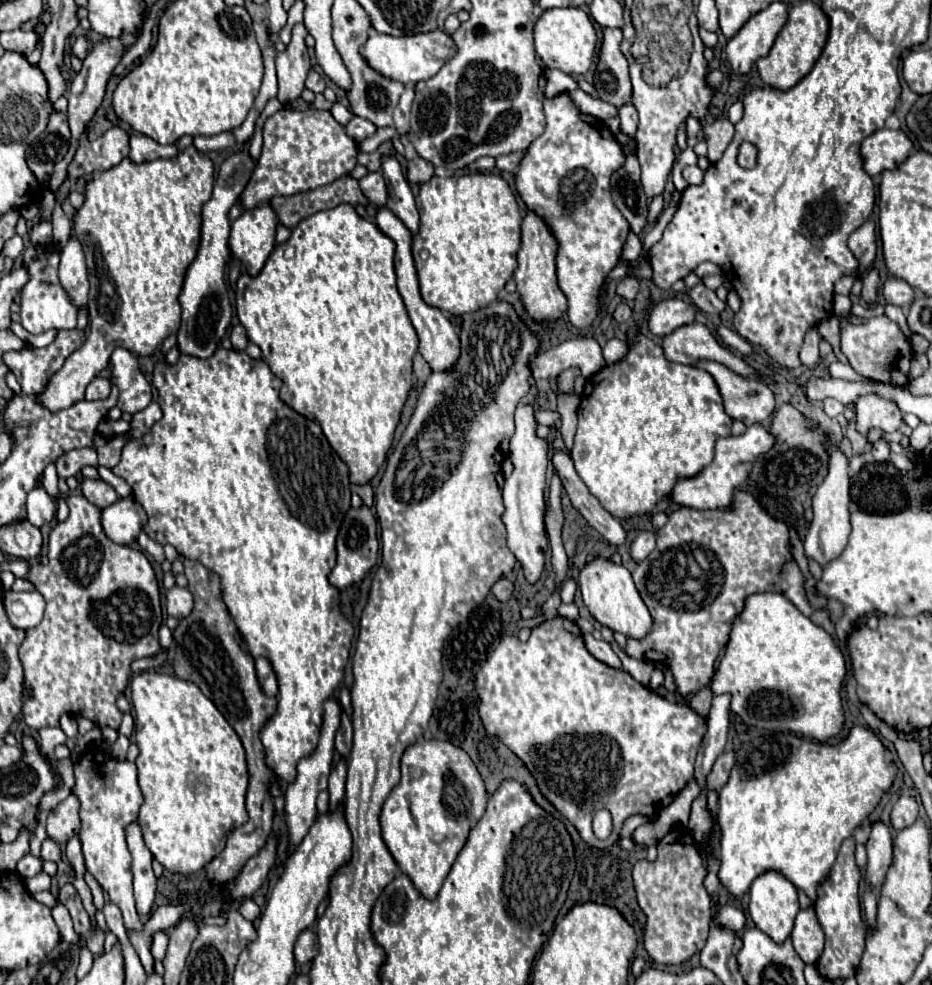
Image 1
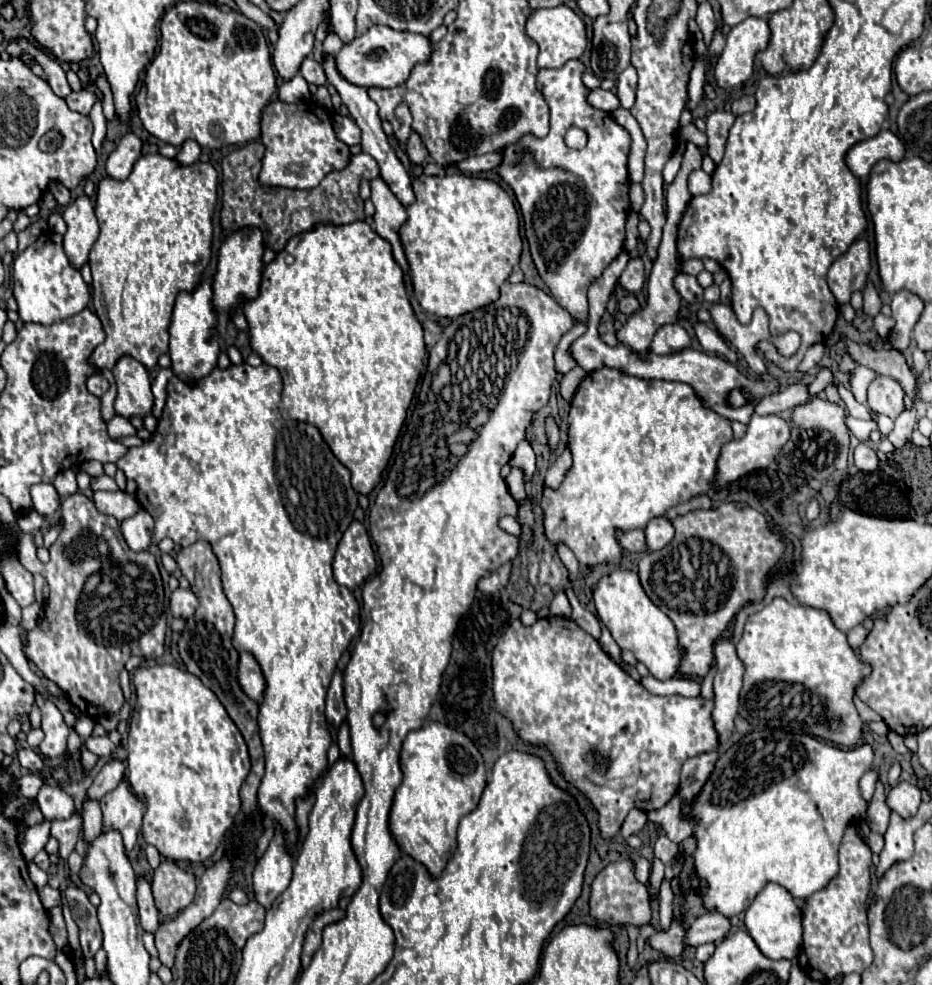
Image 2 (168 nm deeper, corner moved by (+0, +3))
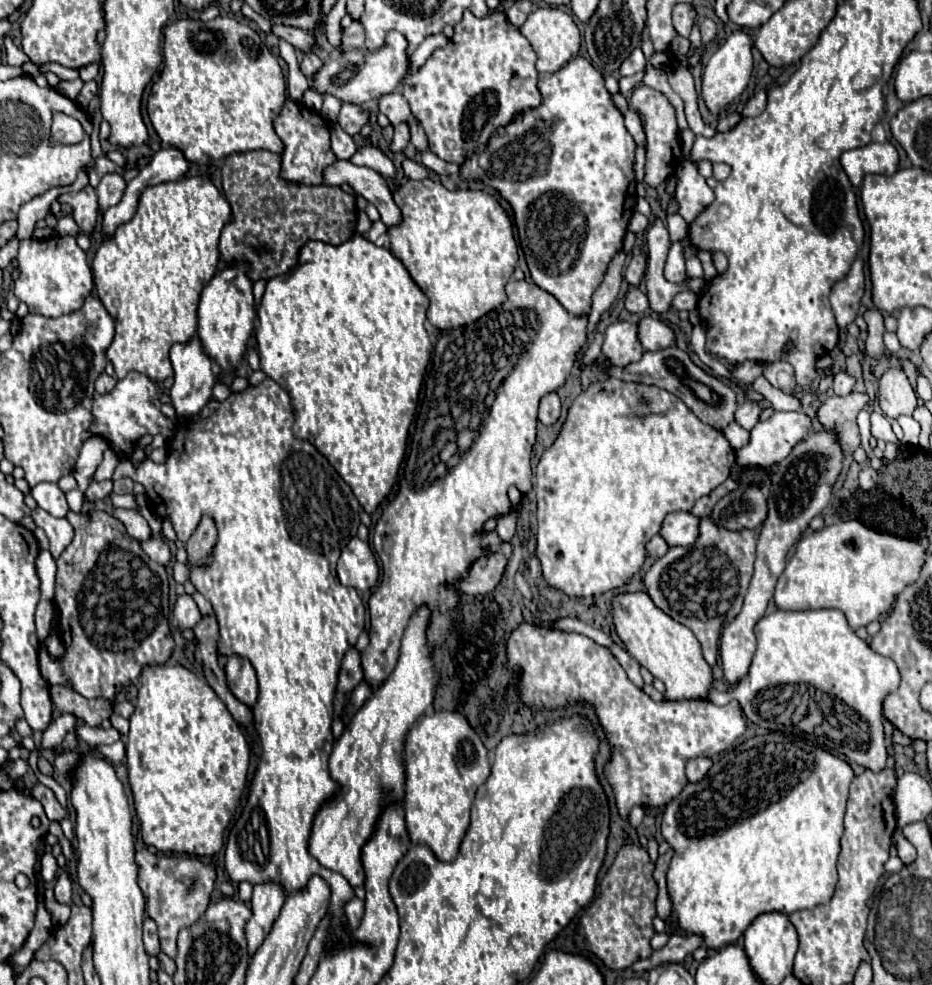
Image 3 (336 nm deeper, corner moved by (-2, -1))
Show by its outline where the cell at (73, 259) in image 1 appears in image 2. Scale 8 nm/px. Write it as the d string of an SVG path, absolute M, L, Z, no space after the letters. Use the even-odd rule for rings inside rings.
M80 196L66 206L62 216L68 224L68 232L64 234L64 252L70 264L80 270L88 262L90 248L94 246L100 234L98 220L94 216L94 206L88 196Z

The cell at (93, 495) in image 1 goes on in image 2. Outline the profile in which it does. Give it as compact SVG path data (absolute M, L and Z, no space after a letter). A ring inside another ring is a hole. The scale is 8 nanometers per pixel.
M94 492L92 496L92 502L96 504L96 508L104 514L110 514L114 516L116 520L124 520L128 516L132 516L132 512L136 512L136 508L140 508L138 500L126 492Z

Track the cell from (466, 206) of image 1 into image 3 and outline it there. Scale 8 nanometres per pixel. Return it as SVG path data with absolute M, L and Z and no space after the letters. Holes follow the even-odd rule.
M426 178L426 180L408 180L406 184L402 184L402 186L398 186L396 188L396 192L394 192L394 202L396 202L396 206L400 208L400 212L402 212L402 208L404 208L404 216L402 216L402 222L398 224L398 226L390 226L388 228L388 242L390 242L390 252L406 266L406 270L408 270L408 274L410 274L410 278L416 282L416 286L428 296L428 300L430 300L430 308L428 308L428 320L438 328L438 330L454 330L454 328L460 328L460 326L466 326L466 324L472 324L472 322L476 322L478 318L482 318L484 314L488 314L490 310L494 310L494 308L498 308L498 306L502 306L504 304L504 300L506 300L506 292L504 292L504 286L506 286L506 282L510 280L510 276L512 276L512 272L514 272L514 266L516 266L516 262L518 262L518 246L516 246L516 240L514 240L514 232L512 232L512 222L510 222L510 218L506 216L506 212L504 212L504 208L498 204L498 200L496 198L492 198L490 194L486 194L486 192L482 192L482 190L448 190L448 188L444 188L438 180L430 180L430 178Z

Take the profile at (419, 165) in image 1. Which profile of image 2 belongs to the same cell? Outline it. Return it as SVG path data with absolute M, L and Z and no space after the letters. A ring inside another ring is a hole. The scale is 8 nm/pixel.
M412 132L410 138L408 138L406 154L408 154L412 164L424 164L424 160L428 158L428 150L424 148L424 144L422 144L422 140L420 140L420 136L416 132Z

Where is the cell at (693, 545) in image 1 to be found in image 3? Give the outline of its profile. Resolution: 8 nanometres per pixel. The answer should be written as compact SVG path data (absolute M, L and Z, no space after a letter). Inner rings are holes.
M704 518L700 522L700 538L688 548L670 548L666 556L654 562L646 572L644 584L652 602L676 622L688 626L702 644L708 664L718 660L720 624L734 618L744 602L748 582L756 558L756 532L726 532Z

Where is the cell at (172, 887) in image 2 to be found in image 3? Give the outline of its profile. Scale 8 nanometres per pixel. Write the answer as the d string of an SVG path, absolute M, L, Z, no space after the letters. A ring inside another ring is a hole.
M148 850L136 852L136 864L138 864L138 884L146 898L146 912L158 926L162 952L174 958L178 954L176 946L178 932L194 924L202 916L202 912L206 912L214 896L216 868L212 864L200 862L196 856L164 856L150 854Z

